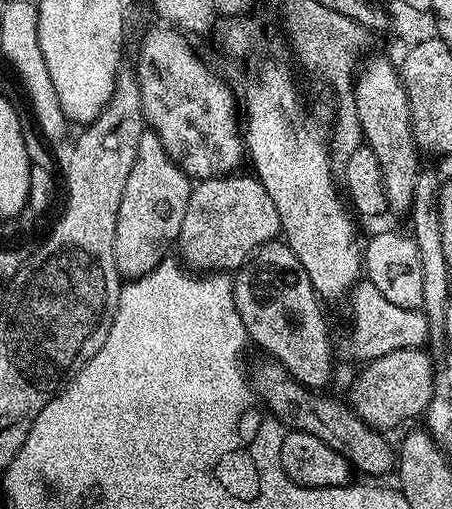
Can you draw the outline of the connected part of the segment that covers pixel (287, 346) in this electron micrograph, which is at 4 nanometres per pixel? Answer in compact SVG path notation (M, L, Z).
M283 242L264 244L242 268L233 280L237 310L245 322L250 343L268 352L268 357L284 364L299 384L312 390L323 390L331 380L331 332L323 317L321 297L309 282L309 274L301 266L297 254Z

